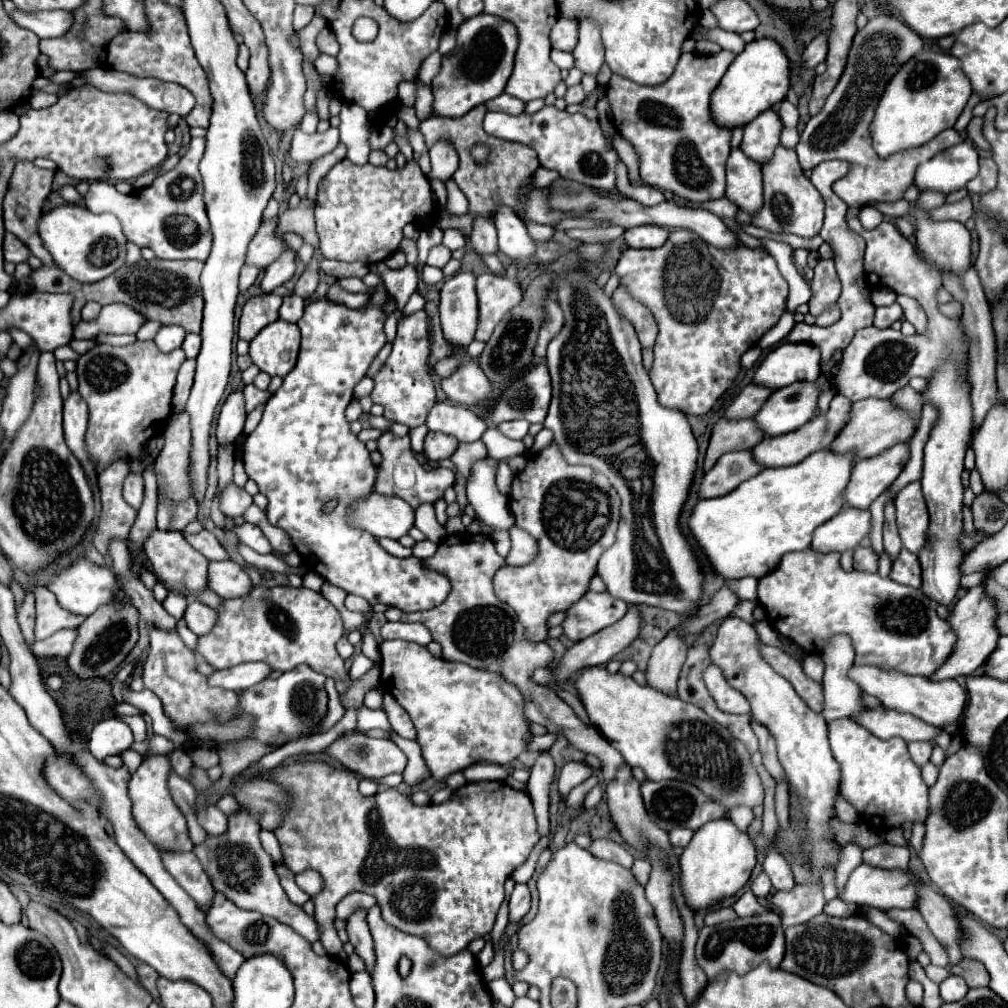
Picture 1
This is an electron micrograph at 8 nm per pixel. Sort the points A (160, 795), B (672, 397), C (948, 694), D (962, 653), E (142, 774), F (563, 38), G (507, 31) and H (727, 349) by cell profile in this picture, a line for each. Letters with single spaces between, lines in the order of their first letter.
A E
B H
C
D
F
G

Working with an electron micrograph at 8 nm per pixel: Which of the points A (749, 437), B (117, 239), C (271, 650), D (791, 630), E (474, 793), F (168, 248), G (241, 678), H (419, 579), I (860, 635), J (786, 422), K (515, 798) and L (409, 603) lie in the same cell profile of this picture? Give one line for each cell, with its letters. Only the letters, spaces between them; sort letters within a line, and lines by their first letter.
A
B
C
D I
E K
F
G
H L
J

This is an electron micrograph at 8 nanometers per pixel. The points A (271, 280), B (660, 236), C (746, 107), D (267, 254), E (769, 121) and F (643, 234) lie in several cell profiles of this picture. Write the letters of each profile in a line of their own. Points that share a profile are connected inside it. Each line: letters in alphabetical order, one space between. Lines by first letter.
A
B F
C
D
E

